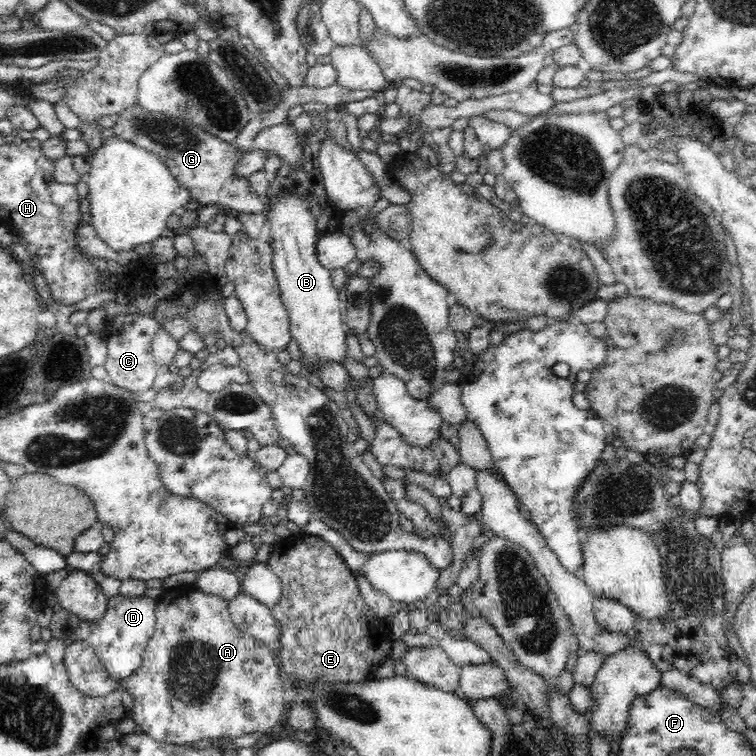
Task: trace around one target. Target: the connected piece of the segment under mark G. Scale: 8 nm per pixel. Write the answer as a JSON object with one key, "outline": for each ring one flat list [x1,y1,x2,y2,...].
{"outline":[[137,103,117,117,113,137,158,155,172,176,192,193,192,199,200,208,217,205,235,214,265,212,266,201,252,191,250,177,234,177,234,166,245,154,231,142,225,142,186,120,146,111]]}

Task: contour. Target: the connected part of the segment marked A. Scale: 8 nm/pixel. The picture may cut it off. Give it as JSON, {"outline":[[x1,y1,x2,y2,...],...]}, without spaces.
{"outline":[[194,584,165,589,158,599,158,604,156,606,154,634,152,634,152,638,150,638,148,644,146,644,142,656,143,661,136,674,130,676,128,680,124,680,124,682,119,685,114,684,113,681,109,679,109,675,105,672,103,663,95,653,95,648,88,641,71,642,68,643,68,648,66,648,66,652,64,652,64,664,66,665,67,674,69,675,69,680,73,688,78,689,81,693,86,693,88,696,94,697,106,696,110,692,117,693,117,691,123,691,124,695,129,695,129,697,135,700,132,713,132,719,135,724,138,724,138,726,142,728,143,733,146,733,148,736,151,736,154,740,160,741,161,743,184,746,192,745,198,740,204,740,204,738,214,740,227,736,232,738,244,736,244,734,252,734,252,732,268,732,272,728,280,725,280,716,284,714,284,707,289,703,287,686,284,683,282,673,279,671,280,663,268,647,264,647,262,643,252,638,252,636,242,632,237,625,232,622,228,604,230,604,230,601,222,598,222,596,200,592,195,588]]}

